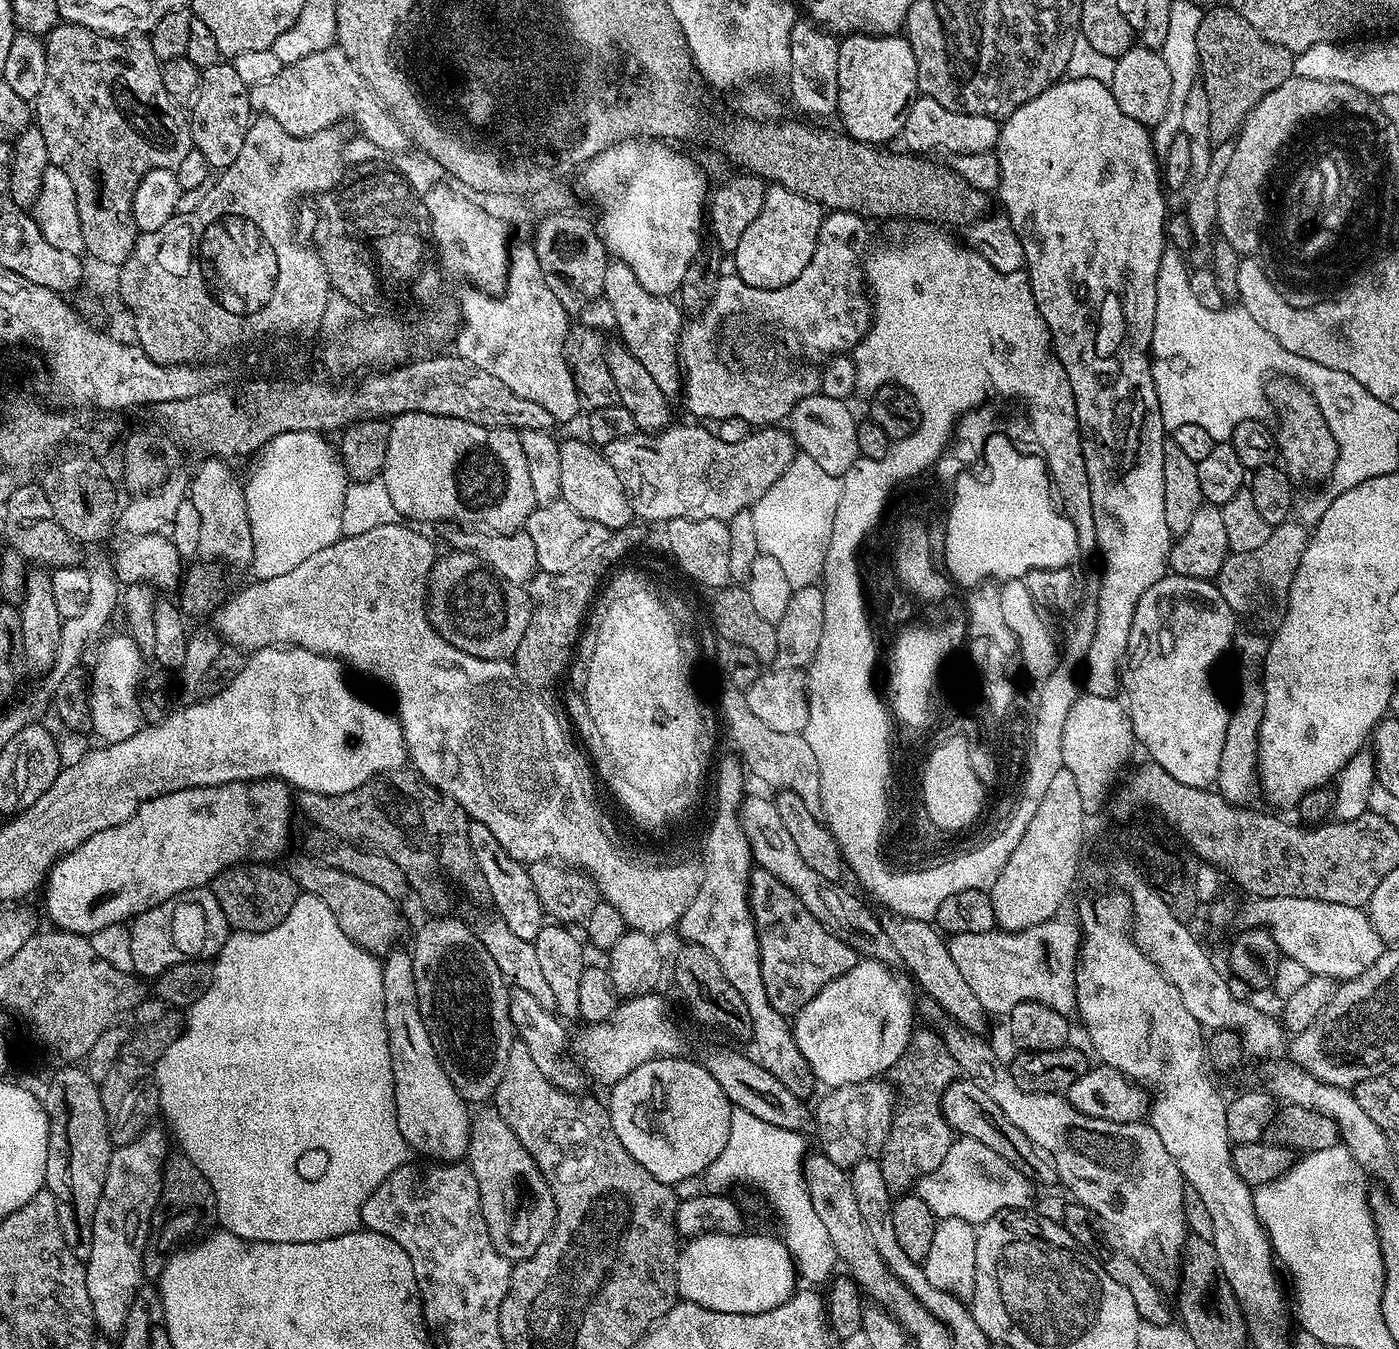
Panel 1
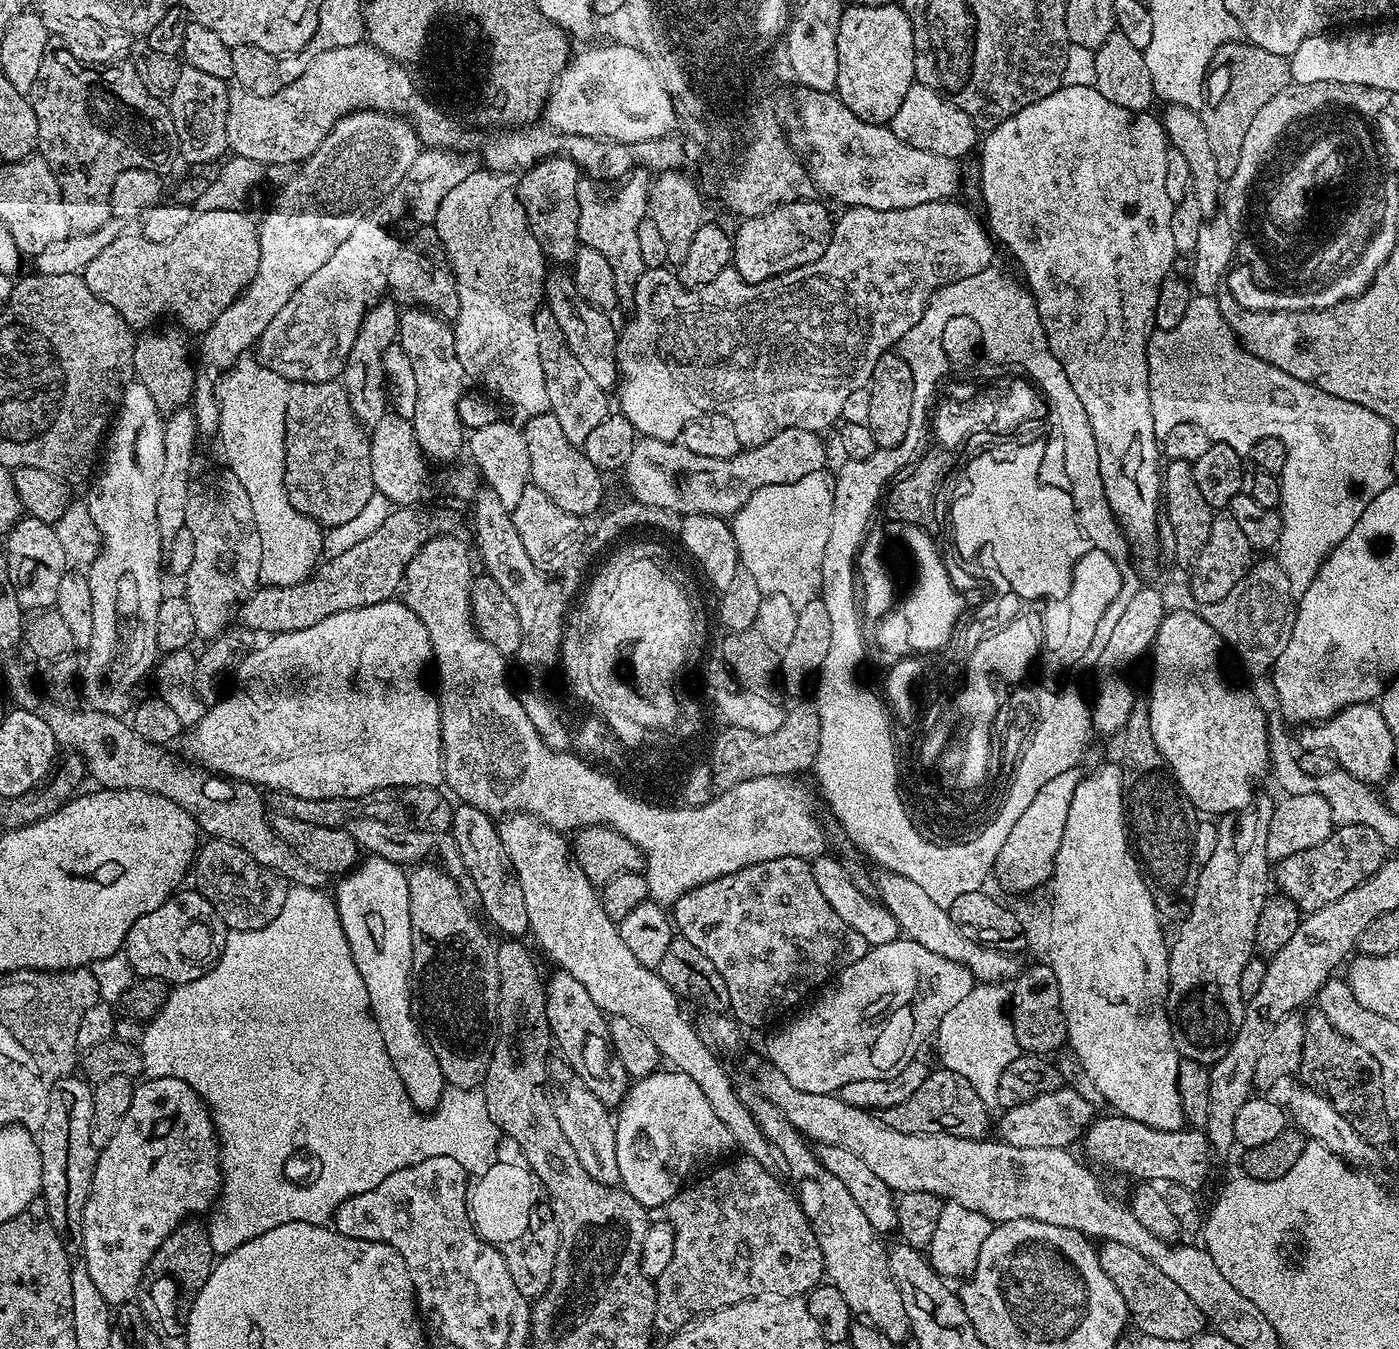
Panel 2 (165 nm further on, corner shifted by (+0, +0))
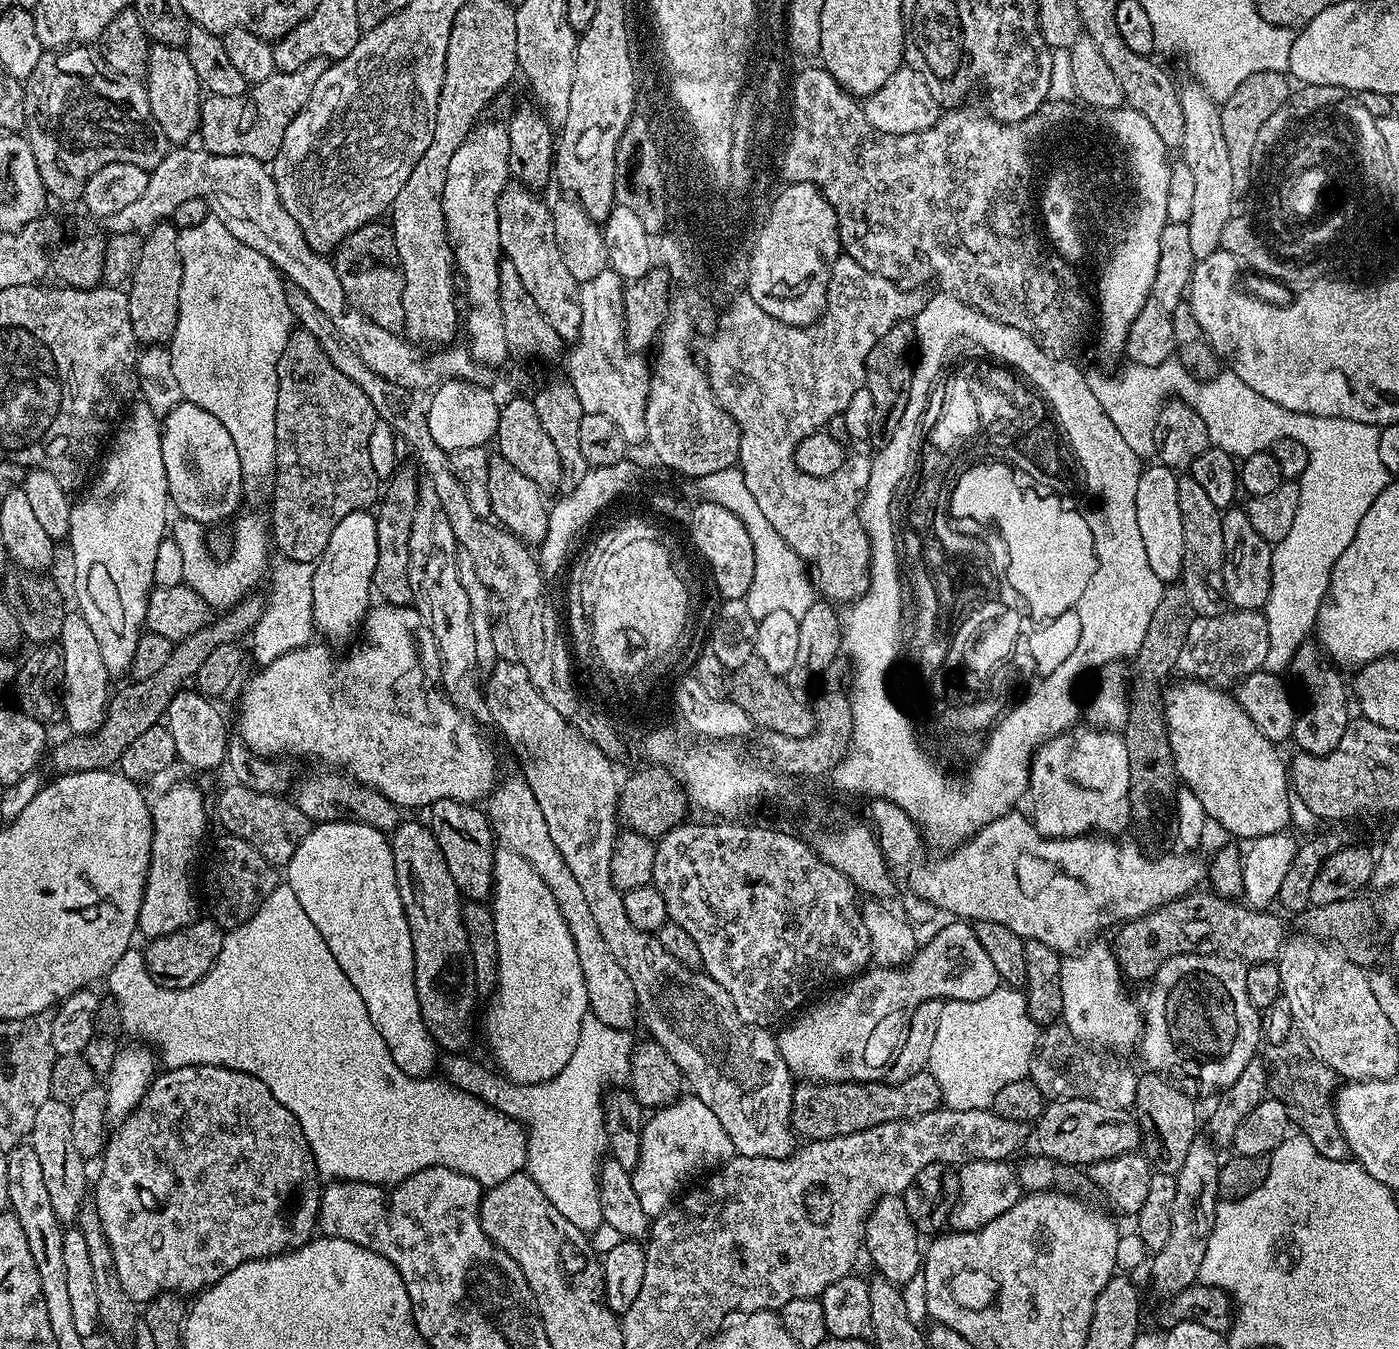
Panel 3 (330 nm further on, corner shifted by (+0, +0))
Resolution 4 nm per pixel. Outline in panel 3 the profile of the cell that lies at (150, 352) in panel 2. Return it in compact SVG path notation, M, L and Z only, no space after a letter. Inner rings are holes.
M161 222L147 229L140 253L127 285L130 322L137 341L144 346L160 346L171 341L178 318L178 290L182 286L182 258L178 229L171 222Z

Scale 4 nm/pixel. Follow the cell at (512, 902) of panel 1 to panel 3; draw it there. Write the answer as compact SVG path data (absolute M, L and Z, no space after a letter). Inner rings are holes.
M439 800L430 805L426 823L436 835L442 858L446 858L446 866L450 866L450 878L454 878L454 886L458 886L461 897L465 901L484 902L492 895L492 867L497 845L487 815L478 809L476 804Z

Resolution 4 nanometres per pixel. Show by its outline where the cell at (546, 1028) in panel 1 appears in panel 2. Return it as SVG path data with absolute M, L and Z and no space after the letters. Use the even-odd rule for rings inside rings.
M560 1066L556 1072L556 1080L560 1084L551 1085L550 1099L554 1118L558 1118L558 1126L562 1126L562 1134L566 1134L566 1142L574 1150L574 1158L582 1162L582 1170L594 1178L599 1184L620 1184L618 1174L618 1158L616 1157L616 1121L613 1113L605 1107L590 1090L580 1081L572 1069Z

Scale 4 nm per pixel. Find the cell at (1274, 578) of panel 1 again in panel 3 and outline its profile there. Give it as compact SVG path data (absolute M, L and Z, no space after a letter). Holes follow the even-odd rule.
M1241 608L1225 610L1218 616L1193 615L1176 668L1184 671L1185 677L1199 677L1205 682L1211 681L1211 676L1243 678L1263 669L1267 649L1268 623L1263 611Z

